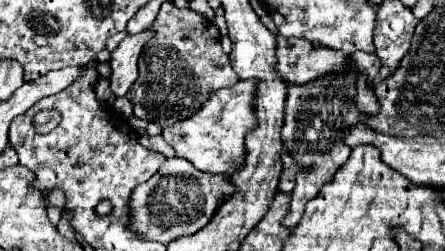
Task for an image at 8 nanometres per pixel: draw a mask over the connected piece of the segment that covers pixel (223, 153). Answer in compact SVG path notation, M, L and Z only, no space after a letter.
M241 80L231 88L221 88L213 92L197 114L193 114L185 122L177 122L169 128L163 128L163 138L175 148L179 158L187 158L197 170L229 176L233 168L241 166L245 158L245 134L257 128L257 86L259 82L255 80Z

